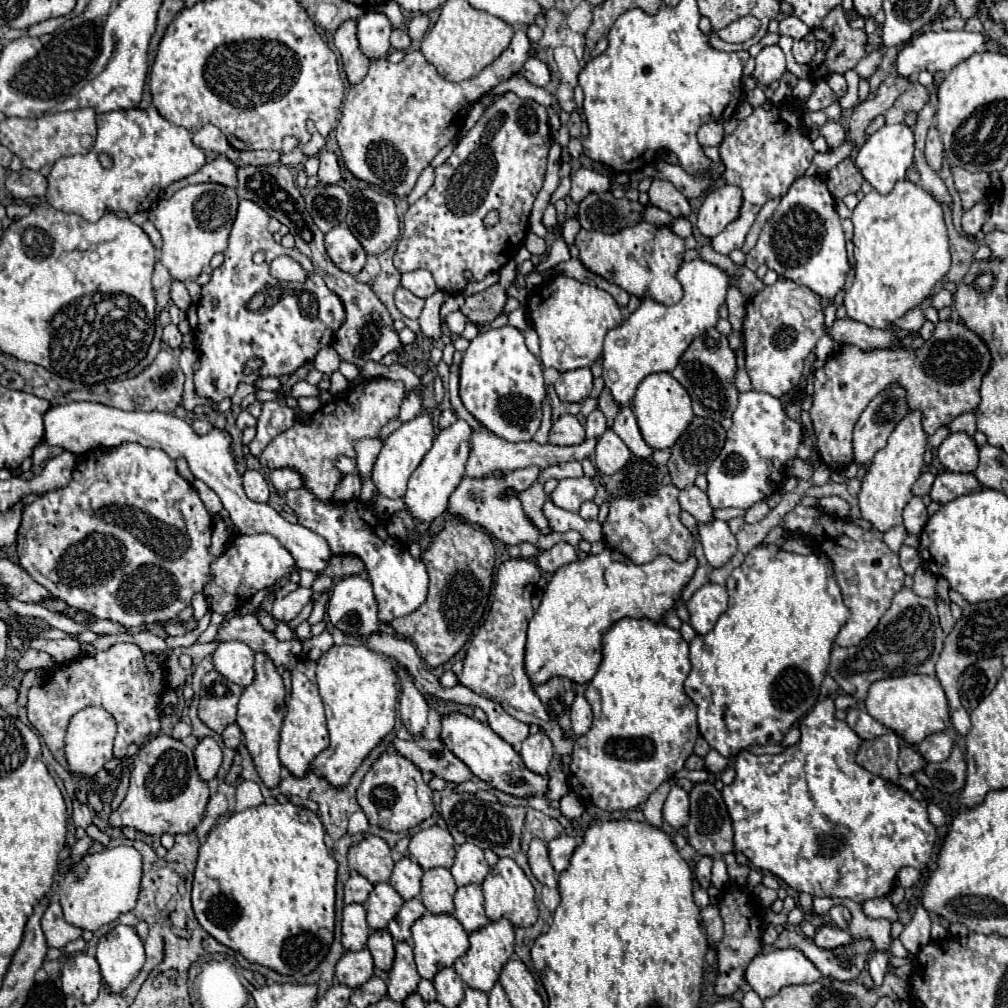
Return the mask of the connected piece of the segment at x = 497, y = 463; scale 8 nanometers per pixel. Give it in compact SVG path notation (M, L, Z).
M486 430L482 432L472 432L470 438L470 458L466 464L466 474L472 478L482 478L492 472L508 472L508 470L518 470L518 468L528 468L528 466L538 466L540 470L552 466L552 464L562 464L562 462L572 462L572 460L586 460L594 454L596 440L584 440L582 444L576 446L552 446L552 444L538 444L534 440L528 442L506 442Z

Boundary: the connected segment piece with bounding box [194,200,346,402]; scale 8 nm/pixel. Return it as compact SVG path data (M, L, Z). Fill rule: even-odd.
M240 200L228 248L224 250L224 264L212 270L210 282L202 286L196 326L200 370L194 374L196 394L202 394L202 398L222 402L224 398L234 396L240 382L254 384L258 378L266 376L290 376L302 364L312 362L322 348L330 346L336 330L346 322L342 300L326 288L318 274L314 274L312 262L298 248L284 248L274 242L268 232L268 220L270 216L258 204ZM256 250L266 252L262 266L252 262ZM280 254L288 254L302 264L310 274L304 284L282 282L270 274L270 262ZM212 298L218 300L216 308L212 306ZM252 356L264 358L264 368L244 376L242 366Z

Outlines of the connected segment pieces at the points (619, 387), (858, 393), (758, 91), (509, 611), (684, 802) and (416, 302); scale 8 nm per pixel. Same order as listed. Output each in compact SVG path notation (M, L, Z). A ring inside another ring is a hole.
M684 262L678 270L678 282L684 288L684 296L674 306L662 306L650 298L644 298L636 312L630 314L618 328L610 330L604 340L602 378L618 406L630 404L638 384L656 372L672 372L686 346L704 330L716 326L718 308L726 300L726 290L732 276L724 270L704 262Z
M940 320L934 326L932 336L924 342L922 348L902 348L902 350L874 350L874 352L862 352L856 346L842 346L838 354L834 354L818 372L814 382L814 394L812 394L812 408L810 416L814 422L814 432L818 440L818 452L820 458L832 468L832 470L844 470L848 464L852 464L852 430L858 422L864 408L870 404L870 400L880 394L882 390L890 386L902 386L906 390L906 404L908 410L922 412L922 428L928 436L932 436L938 428L948 426L954 418L958 418L964 412L972 412L980 404L980 384L990 368L990 350L982 342L978 334L974 334L964 322L954 320Z
M756 86L754 90L748 90L748 92L746 92L746 100L748 100L754 108L760 108L760 106L766 104L766 94L764 94L764 90L762 90L760 86Z
M510 558L500 564L496 574L494 586L494 602L490 608L488 618L474 634L466 658L464 658L464 672L460 676L460 684L470 688L472 692L496 700L504 706L508 714L518 718L526 724L538 724L548 736L552 736L554 744L554 758L560 766L568 766L572 762L574 750L574 736L566 734L556 720L552 720L542 706L540 698L536 696L532 682L524 668L524 646L526 646L526 630L528 622L534 616L532 610L532 592L540 580L540 568L526 558Z
M672 786L664 802L662 816L674 828L680 828L688 822L688 792L682 786Z
M398 288L396 294L396 308L406 316L406 318L412 318L412 320L418 320L422 308L424 308L424 300L414 296L412 292L408 292L406 288Z

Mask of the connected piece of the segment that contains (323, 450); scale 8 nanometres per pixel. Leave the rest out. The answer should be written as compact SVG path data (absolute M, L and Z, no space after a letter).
M388 378L368 380L360 386L348 388L344 394L336 396L330 404L322 406L310 422L296 424L288 428L286 432L278 434L266 450L258 456L260 464L266 468L284 468L290 466L298 470L304 476L304 486L310 488L316 498L330 500L334 494L334 486L338 484L338 478L342 474L334 468L334 460L340 454L346 454L354 458L352 442L356 438L376 438L380 434L380 428L390 420L398 416L398 406L402 402L404 384L394 382Z

